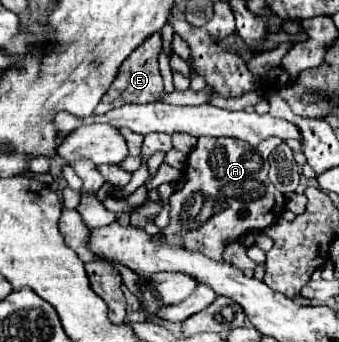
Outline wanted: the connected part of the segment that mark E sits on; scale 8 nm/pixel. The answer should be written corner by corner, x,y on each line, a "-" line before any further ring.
153,33
145,43
141,43
123,61
123,65
119,69
119,75
116,76
108,91
103,95
101,103
95,109
97,115
103,115
103,113
111,111
113,107
119,107
119,105
125,105
125,103
149,103
149,101
157,101
163,95
163,80
159,67
157,67
159,49
161,49
161,35

